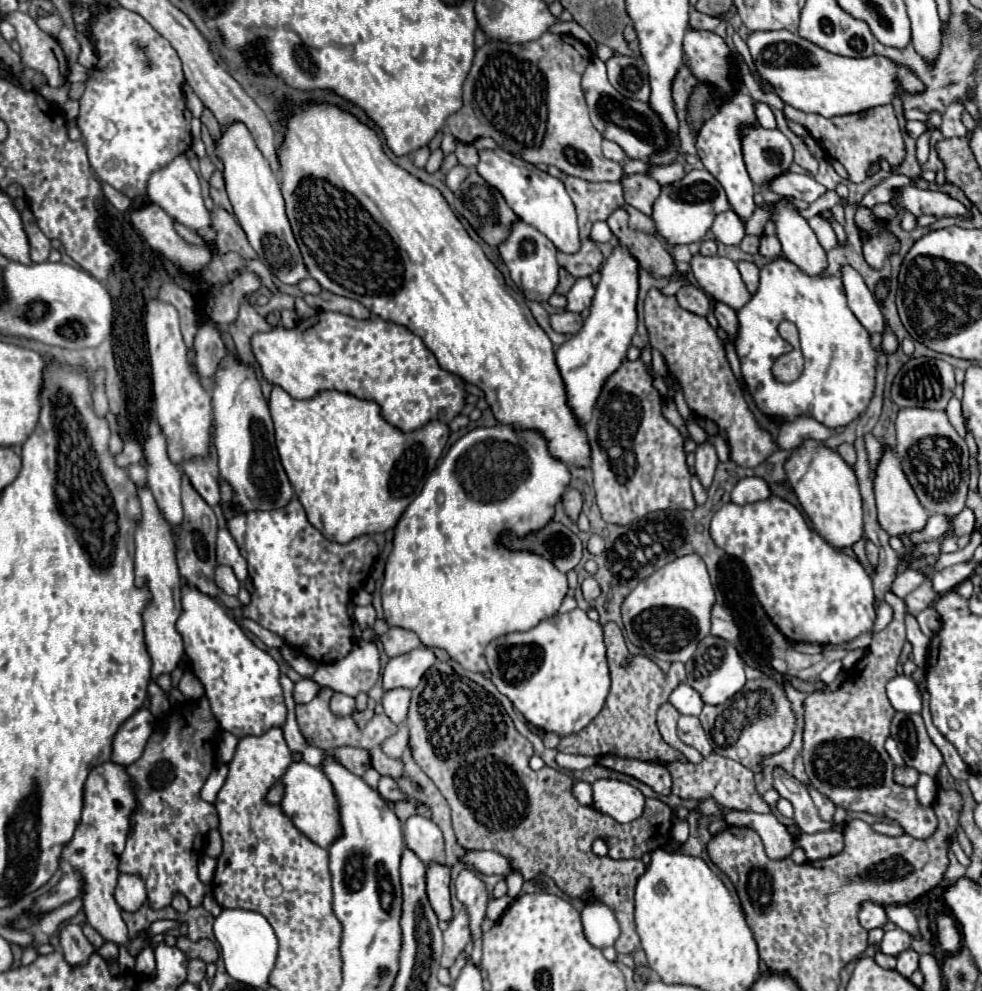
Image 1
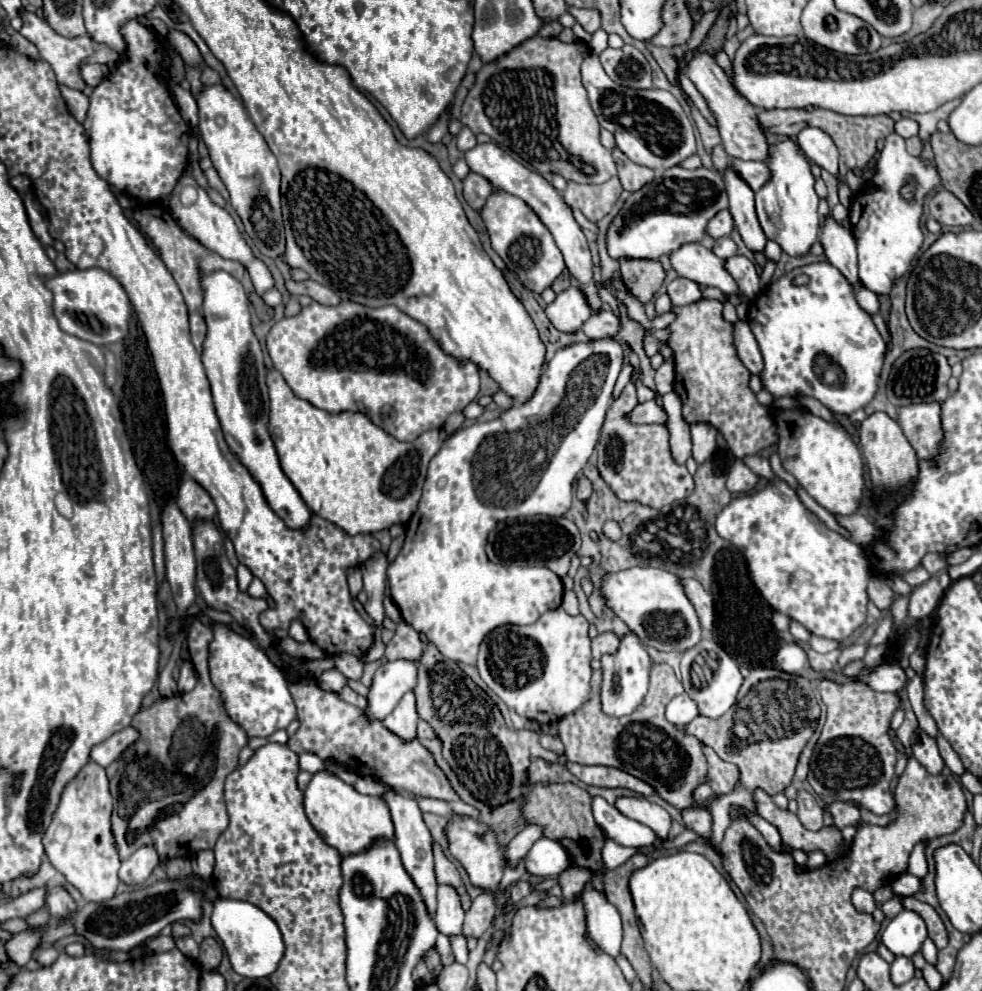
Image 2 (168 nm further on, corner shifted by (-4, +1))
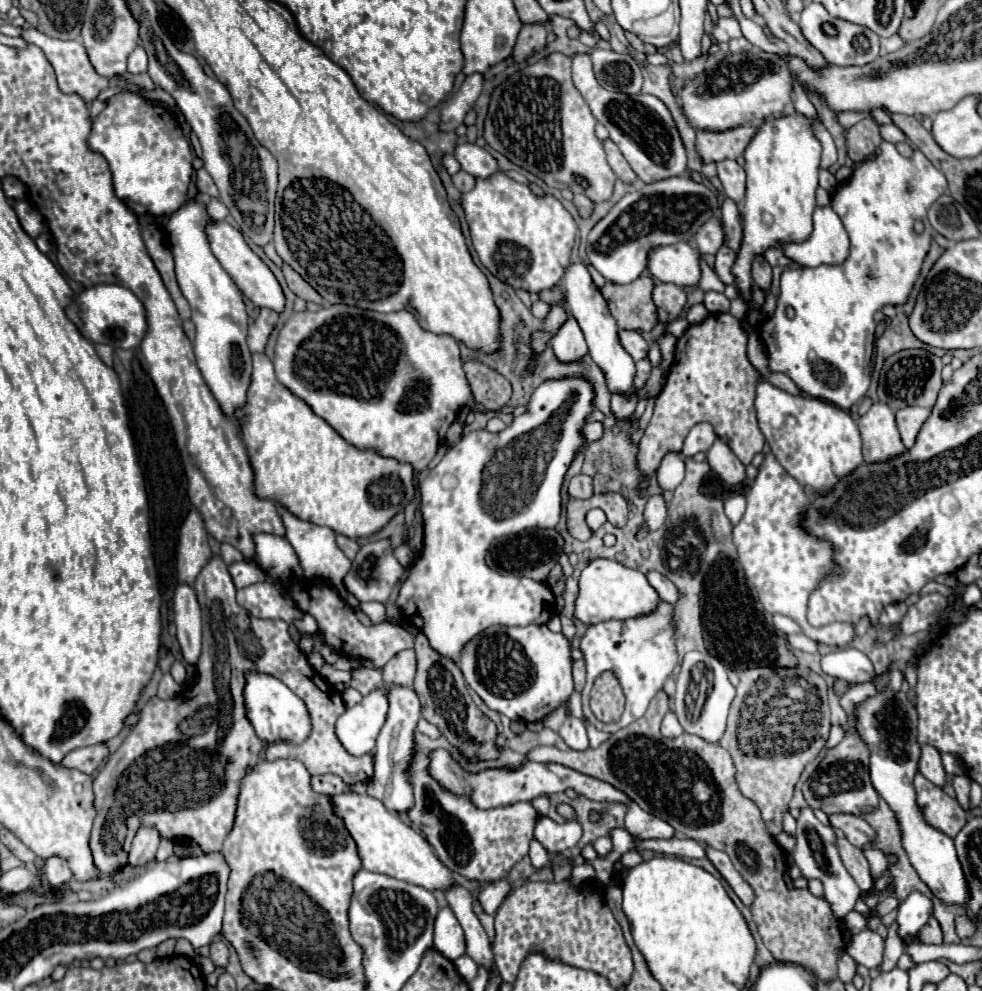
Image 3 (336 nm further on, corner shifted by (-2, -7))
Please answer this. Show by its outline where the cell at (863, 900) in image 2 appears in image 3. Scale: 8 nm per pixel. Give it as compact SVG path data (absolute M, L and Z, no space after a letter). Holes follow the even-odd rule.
M804 807L800 811L798 817L798 829L796 829L796 849L790 853L794 863L802 869L802 875L806 879L816 877L822 881L824 885L824 897L830 901L832 911L836 913L836 917L846 917L850 911L854 911L856 901L862 897L860 887L856 885L856 881L850 877L850 873L844 869L840 857L838 857L838 849L836 849L836 833L834 829L830 829L828 825L822 825L814 811L810 807Z

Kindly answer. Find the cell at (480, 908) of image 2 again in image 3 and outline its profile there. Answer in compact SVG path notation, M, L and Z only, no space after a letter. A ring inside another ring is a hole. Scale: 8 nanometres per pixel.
M506 879L504 881L494 881L488 887L484 887L478 895L478 903L484 909L484 913L494 915L498 911L498 907L502 905L504 897L508 895L508 891L510 891L510 883Z

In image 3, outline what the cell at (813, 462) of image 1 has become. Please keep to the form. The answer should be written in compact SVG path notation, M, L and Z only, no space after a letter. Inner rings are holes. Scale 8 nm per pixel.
M764 375L756 385L756 411L760 429L778 463L800 485L812 487L816 495L828 495L832 487L862 465L860 431L852 417L836 405L812 397L792 397L774 387Z

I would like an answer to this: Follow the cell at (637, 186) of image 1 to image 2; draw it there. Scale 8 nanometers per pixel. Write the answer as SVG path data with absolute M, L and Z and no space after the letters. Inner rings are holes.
M618 147L612 149L612 159L618 167L618 175L620 175L620 183L626 191L638 191L640 187L644 187L646 183L652 181L654 177L654 171L644 167L644 165L638 165L634 161L630 161Z

